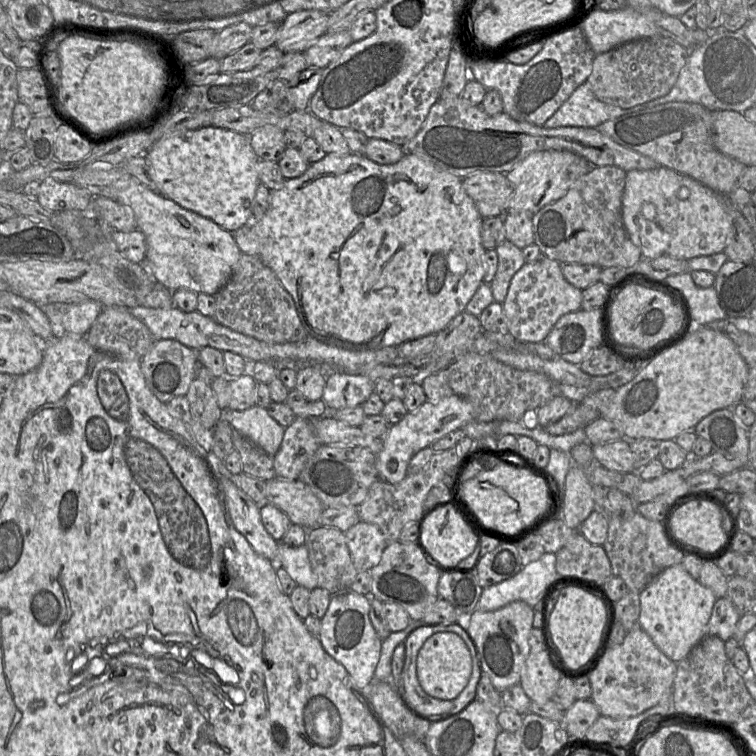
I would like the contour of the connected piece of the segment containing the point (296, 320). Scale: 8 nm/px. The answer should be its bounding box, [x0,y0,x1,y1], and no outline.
[214,253,308,344]

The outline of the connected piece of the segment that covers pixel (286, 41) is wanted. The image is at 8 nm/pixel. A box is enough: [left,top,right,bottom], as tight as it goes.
[275,10,330,53]

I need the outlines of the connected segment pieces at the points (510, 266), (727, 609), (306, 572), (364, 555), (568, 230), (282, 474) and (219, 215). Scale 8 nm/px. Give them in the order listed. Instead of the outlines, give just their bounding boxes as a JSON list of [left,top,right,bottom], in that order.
[[490,239,525,303],[707,597,740,641],[277,542,318,590],[345,521,387,571],[532,166,642,268],[273,417,319,480],[146,126,259,232]]

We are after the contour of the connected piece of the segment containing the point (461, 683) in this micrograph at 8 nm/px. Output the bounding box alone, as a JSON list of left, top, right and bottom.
[417,632,472,700]

